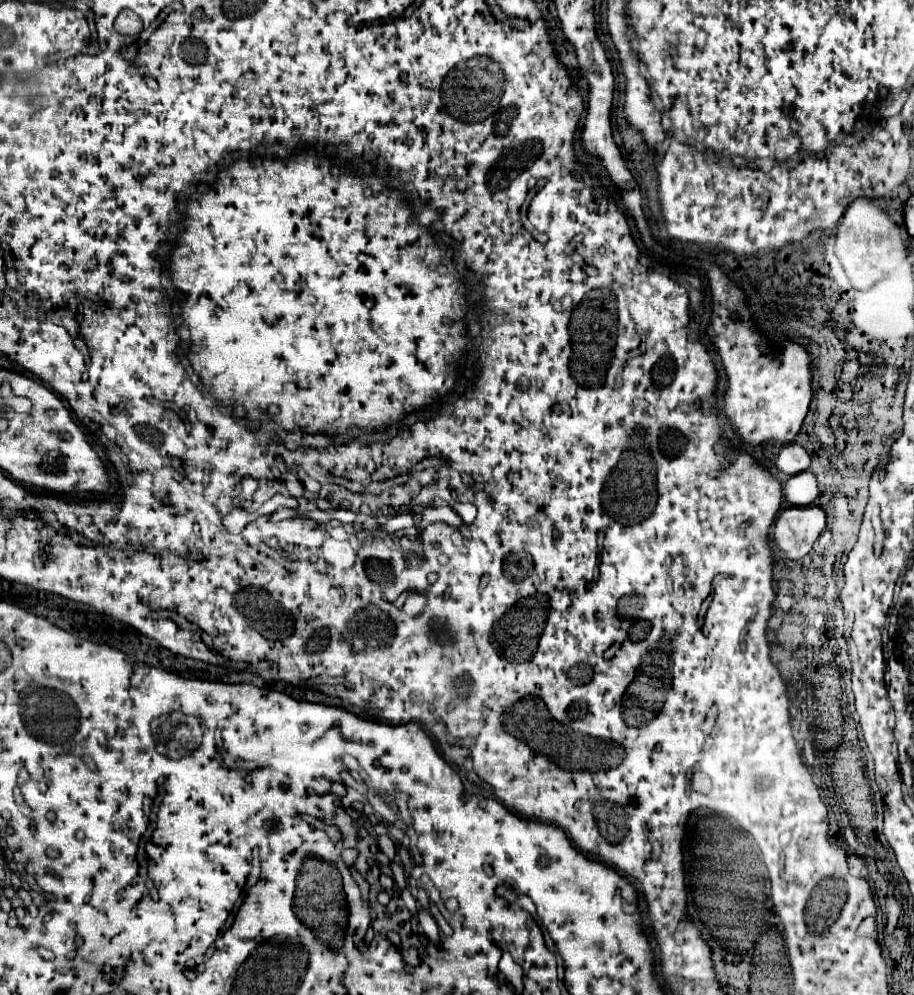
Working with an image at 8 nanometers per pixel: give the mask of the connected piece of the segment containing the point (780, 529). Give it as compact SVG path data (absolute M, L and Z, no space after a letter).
M820 504L790 506L774 524L774 544L792 560L804 558L826 528L826 512Z

